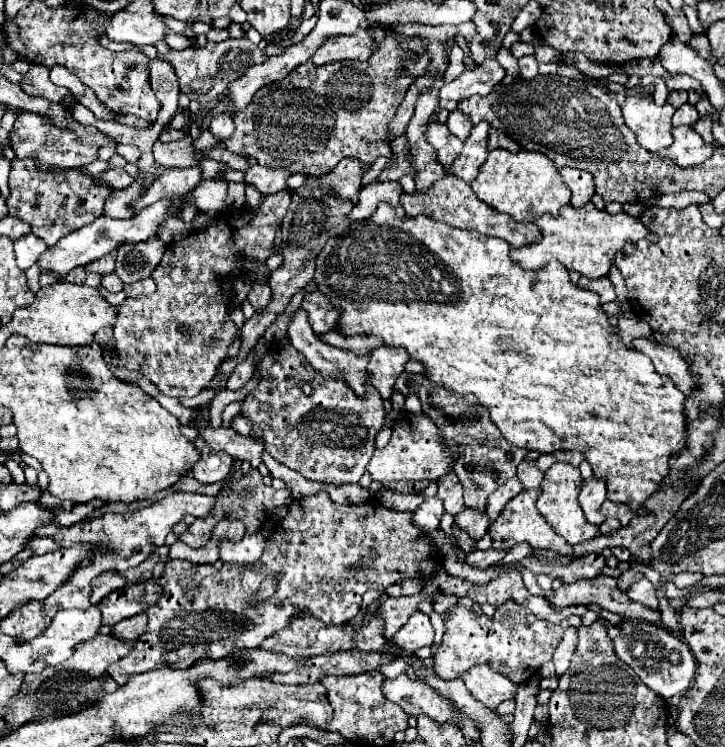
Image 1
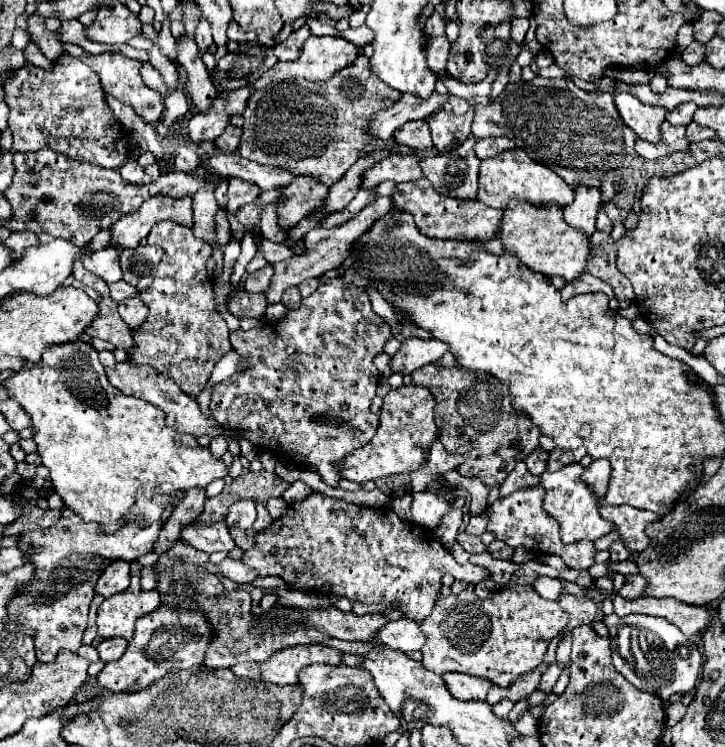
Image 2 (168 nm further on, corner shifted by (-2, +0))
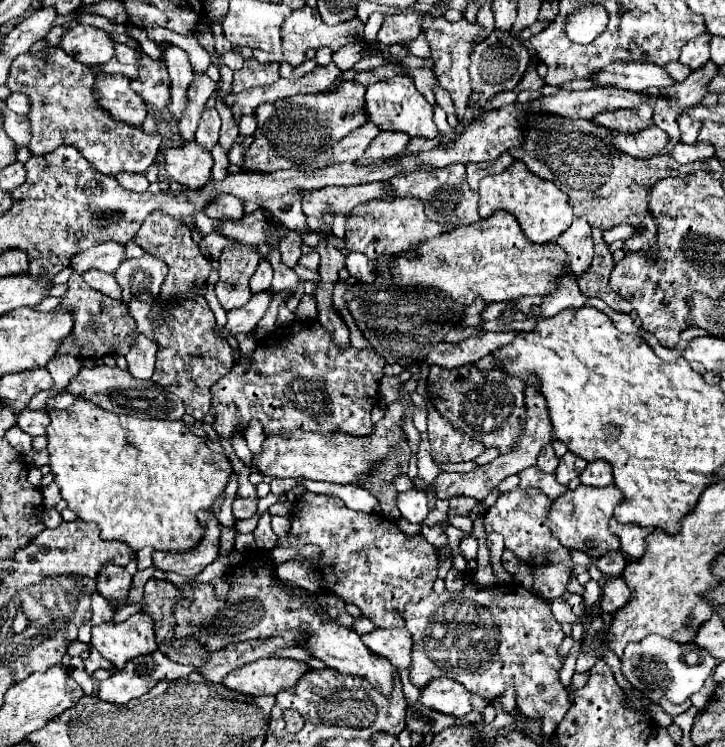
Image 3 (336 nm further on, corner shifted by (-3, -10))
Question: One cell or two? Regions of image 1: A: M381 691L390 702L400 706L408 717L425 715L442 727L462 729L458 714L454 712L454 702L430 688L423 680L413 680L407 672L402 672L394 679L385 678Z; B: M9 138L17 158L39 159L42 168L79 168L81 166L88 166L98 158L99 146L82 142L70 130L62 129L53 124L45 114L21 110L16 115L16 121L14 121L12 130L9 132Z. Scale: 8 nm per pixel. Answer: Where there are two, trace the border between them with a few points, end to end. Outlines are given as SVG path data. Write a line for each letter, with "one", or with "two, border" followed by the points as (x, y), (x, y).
A: one
B: one

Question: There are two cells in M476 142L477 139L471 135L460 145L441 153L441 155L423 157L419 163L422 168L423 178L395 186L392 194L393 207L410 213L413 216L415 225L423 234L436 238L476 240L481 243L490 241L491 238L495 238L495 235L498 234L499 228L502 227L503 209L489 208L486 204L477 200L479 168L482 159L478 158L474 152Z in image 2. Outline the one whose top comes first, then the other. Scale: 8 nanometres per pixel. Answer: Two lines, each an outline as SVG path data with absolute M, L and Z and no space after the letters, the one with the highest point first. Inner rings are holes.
M471 135L441 155L423 157L419 163L423 177L439 194L467 201L477 199L482 159L474 152L476 142Z
M425 177L396 185L392 198L393 207L410 213L415 225L430 237L476 240L483 243L495 238L502 227L503 209L489 208L477 199L467 201L446 197L439 194Z

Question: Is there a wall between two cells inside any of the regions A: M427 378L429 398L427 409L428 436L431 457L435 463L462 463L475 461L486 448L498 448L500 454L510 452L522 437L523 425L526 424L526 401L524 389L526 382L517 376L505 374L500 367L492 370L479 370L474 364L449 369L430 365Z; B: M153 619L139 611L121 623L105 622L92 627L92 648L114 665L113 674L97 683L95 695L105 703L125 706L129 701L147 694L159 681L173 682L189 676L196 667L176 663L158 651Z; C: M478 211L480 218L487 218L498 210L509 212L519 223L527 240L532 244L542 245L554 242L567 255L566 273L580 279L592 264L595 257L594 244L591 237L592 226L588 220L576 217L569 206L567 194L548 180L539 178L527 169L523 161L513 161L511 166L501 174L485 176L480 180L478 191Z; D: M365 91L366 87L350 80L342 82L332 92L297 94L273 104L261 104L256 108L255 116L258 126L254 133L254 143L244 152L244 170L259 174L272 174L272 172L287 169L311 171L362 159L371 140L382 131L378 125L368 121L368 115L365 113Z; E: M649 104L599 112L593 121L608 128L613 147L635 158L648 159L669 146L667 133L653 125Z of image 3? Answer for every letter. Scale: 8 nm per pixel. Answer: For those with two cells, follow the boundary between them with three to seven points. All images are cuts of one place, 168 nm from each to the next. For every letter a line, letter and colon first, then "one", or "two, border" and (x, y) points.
A: two, border (429, 402), (457, 430), (477, 439), (485, 448)
B: two, border (157, 651), (136, 655), (129, 659), (120, 669), (113, 670)
C: two, border (575, 216), (565, 229), (554, 241)
D: two, border (367, 121), (355, 127), (331, 146), (331, 157), (329, 159), (331, 164)
E: two, border (652, 125), (634, 132), (615, 130), (609, 132)

